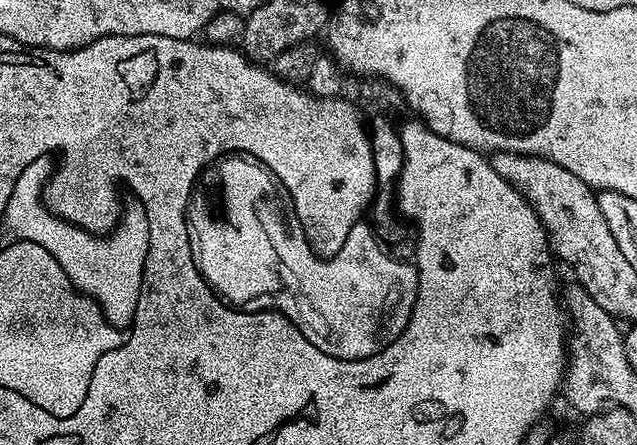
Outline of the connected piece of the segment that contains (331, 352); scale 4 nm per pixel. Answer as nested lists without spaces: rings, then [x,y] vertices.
[[[279,205],[275,213],[279,213],[279,221],[267,225],[267,229],[257,231],[255,225],[251,225],[251,229],[247,229],[247,237],[235,237],[237,315],[253,315],[263,309],[285,315],[285,319],[289,319],[293,328],[301,331],[301,335],[305,335],[317,351],[325,351],[325,355],[339,357],[342,361],[362,361],[393,344],[405,331],[413,315],[419,290],[419,271],[414,264],[391,256],[375,236],[374,228],[367,223],[354,225],[343,246],[334,255],[320,259],[307,242],[293,206]]]

